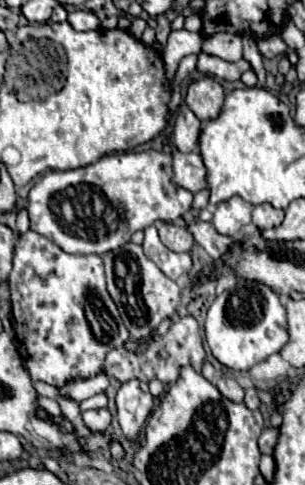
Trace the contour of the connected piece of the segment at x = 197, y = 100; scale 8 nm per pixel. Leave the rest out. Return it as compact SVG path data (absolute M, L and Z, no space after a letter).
M201 77L189 83L185 103L201 121L207 121L207 117L215 117L215 113L219 113L223 95L223 87L217 83L217 79Z

